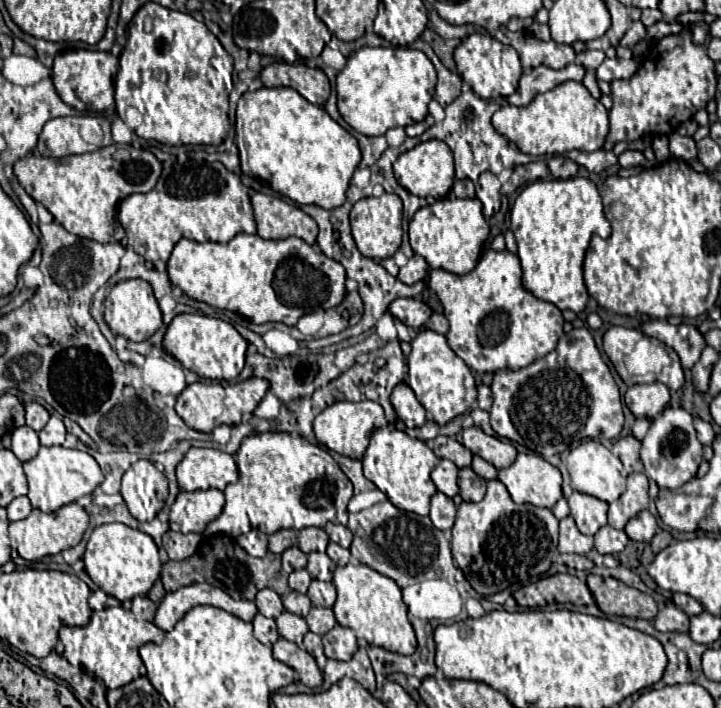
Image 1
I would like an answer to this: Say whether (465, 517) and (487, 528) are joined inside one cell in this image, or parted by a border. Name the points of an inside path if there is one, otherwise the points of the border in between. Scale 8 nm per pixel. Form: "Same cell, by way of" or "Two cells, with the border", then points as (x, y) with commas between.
Same cell, by way of (467, 510), (475, 521)

